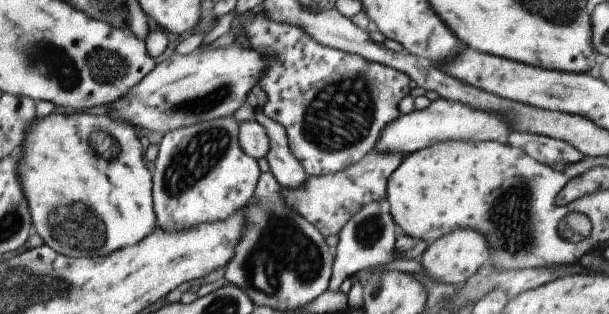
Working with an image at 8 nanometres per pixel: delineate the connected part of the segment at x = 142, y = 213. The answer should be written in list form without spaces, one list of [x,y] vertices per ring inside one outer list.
[[[50,112],[40,118],[34,116],[29,121],[25,140],[19,143],[19,149],[17,149],[20,153],[17,163],[17,178],[19,179],[29,216],[31,217],[32,230],[51,250],[71,258],[108,255],[111,251],[140,242],[146,234],[149,234],[150,230],[156,227],[155,213],[151,202],[150,168],[142,160],[142,149],[138,139],[139,135],[136,134],[135,127],[132,124],[129,124],[126,120],[115,118],[112,114],[107,116],[105,114],[91,115],[83,112],[70,114]]]

